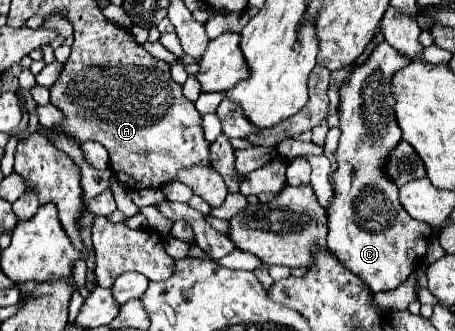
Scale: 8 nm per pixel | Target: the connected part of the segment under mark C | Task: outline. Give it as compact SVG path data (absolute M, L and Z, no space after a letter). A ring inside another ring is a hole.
M381 42L363 64L351 70L339 88L339 128L343 134L335 152L339 164L333 174L337 194L327 214L327 248L349 272L359 276L373 294L401 286L421 264L431 238L431 226L411 218L399 204L397 186L381 176L387 154L401 140L393 112L391 76L409 62L407 56L395 52L387 42Z

